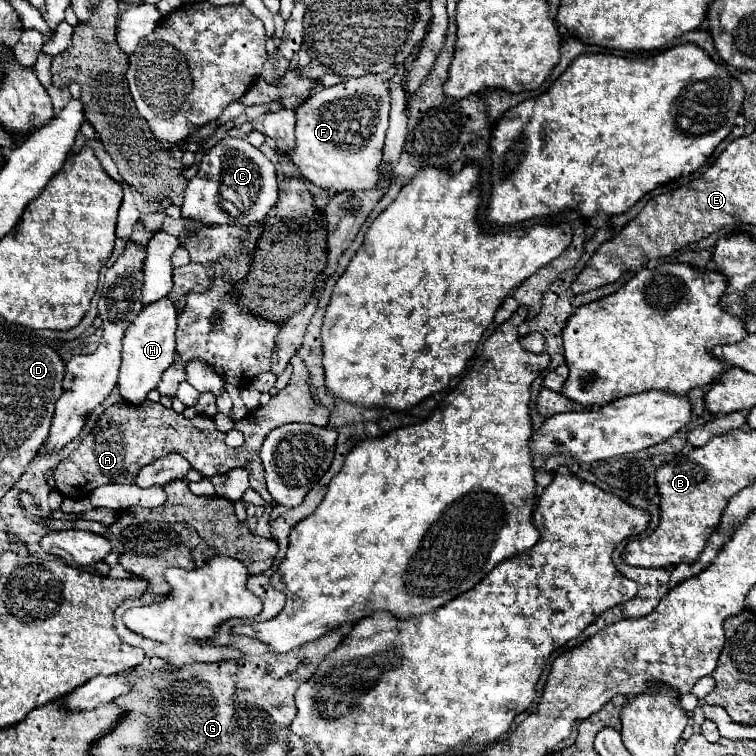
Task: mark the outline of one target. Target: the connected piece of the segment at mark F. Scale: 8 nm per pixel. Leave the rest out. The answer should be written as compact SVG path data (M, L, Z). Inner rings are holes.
M368 74L360 78L346 78L344 82L330 88L320 88L296 110L296 150L292 154L292 160L300 168L302 176L322 190L332 192L372 190L378 182L378 166L382 160L388 116L390 116L390 76Z

